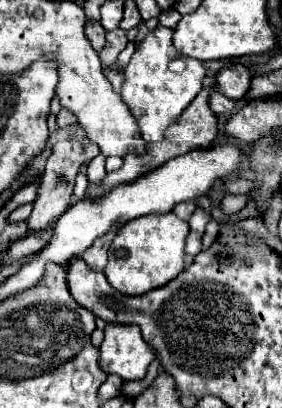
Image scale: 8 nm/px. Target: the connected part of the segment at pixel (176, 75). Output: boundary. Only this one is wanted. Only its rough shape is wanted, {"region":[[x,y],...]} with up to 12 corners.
{"region":[[157,26],[125,68],[121,98],[161,142],[201,92],[205,68]]}

